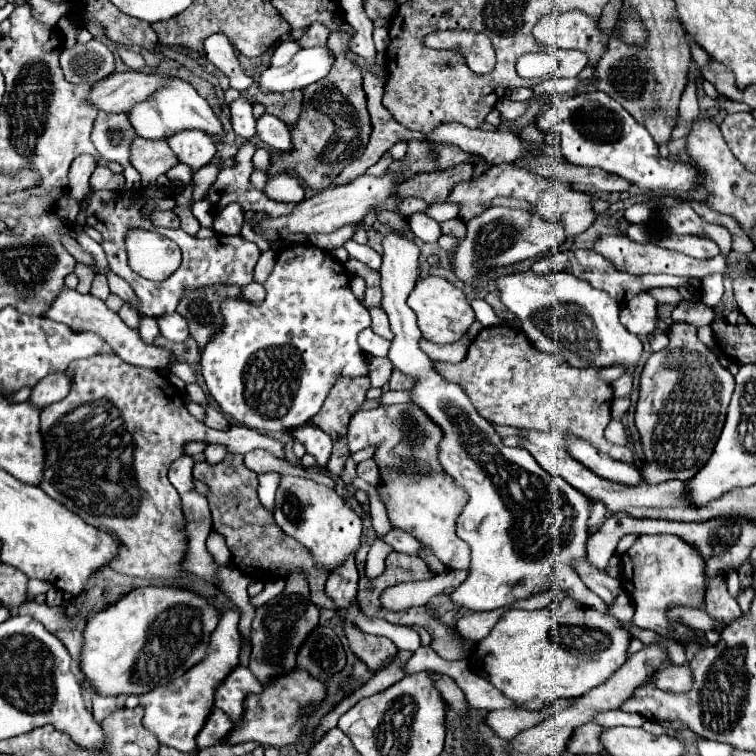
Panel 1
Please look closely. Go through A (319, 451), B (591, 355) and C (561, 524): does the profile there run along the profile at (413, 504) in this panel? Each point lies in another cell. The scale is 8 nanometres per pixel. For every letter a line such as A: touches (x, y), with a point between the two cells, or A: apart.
A: apart
B: apart
C: touches (460, 514)

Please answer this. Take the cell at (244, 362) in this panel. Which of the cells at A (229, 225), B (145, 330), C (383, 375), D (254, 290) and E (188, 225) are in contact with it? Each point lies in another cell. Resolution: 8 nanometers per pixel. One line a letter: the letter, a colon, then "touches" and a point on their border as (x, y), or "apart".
A: apart
B: apart
C: touches (368, 368)
D: touches (263, 299)
E: apart

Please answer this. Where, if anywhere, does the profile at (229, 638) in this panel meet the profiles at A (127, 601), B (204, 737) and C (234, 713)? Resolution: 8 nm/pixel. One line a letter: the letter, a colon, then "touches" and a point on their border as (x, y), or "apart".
A: touches (192, 666)
B: touches (202, 728)
C: touches (221, 683)

